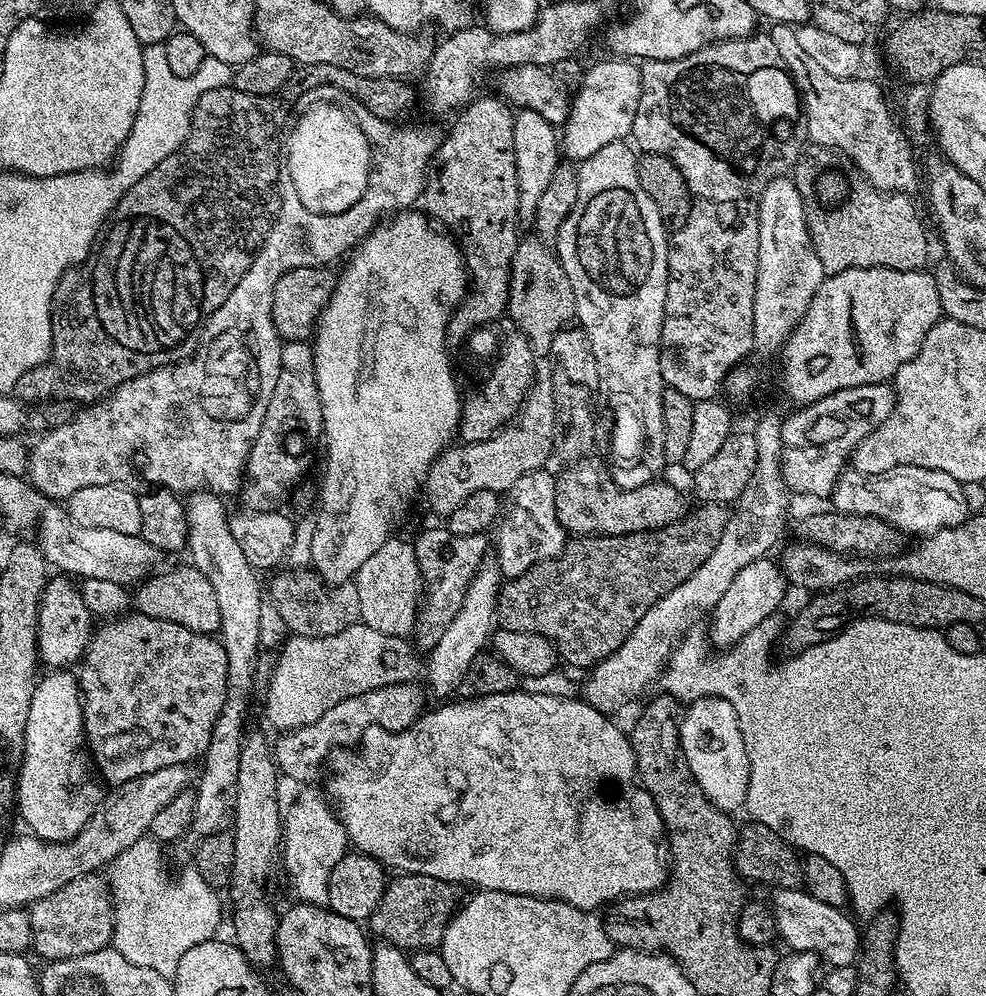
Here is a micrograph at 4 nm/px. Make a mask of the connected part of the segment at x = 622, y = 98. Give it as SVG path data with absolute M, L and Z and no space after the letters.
M628 58L612 59L616 60L600 60L589 68L587 65L579 77L580 89L571 97L568 120L560 136L565 161L583 162L598 154L602 146L619 144L631 137L634 114L638 114L638 102L642 98L640 64Z

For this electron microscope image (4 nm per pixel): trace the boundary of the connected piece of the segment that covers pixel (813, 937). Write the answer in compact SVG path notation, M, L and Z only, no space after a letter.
M777 888L771 893L770 905L773 916L777 920L779 939L788 943L793 953L812 952L823 960L825 965L837 968L838 966L853 966L858 960L858 949L862 939L861 929L856 929L857 921L844 908L835 908L826 905L814 898L804 888Z

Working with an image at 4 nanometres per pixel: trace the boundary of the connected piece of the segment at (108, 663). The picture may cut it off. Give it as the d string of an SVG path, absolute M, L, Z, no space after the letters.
M139 614L121 615L119 618L109 619L104 625L97 627L94 637L91 639L86 655L83 657L84 669L78 672L80 691L84 701L84 734L86 743L92 753L92 759L99 775L105 781L108 780L115 786L123 786L139 776L150 774L154 770L162 770L166 766L175 764L187 765L188 761L188 736L196 736L192 740L192 752L196 758L203 757L210 746L210 738L214 730L214 722L220 716L222 702L226 702L226 690L228 689L228 663L226 662L226 650L215 635L186 630L186 626L178 626L169 620L159 620Z

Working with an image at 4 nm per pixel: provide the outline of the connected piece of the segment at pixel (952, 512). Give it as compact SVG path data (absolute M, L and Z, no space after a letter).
M902 466L870 475L855 470L845 471L831 492L830 502L835 511L845 512L848 516L873 516L876 520L884 520L902 532L920 532L919 534L931 534L943 528L954 528L963 524L970 515L963 484L950 478L950 474L942 474L942 470L926 470L918 466Z

